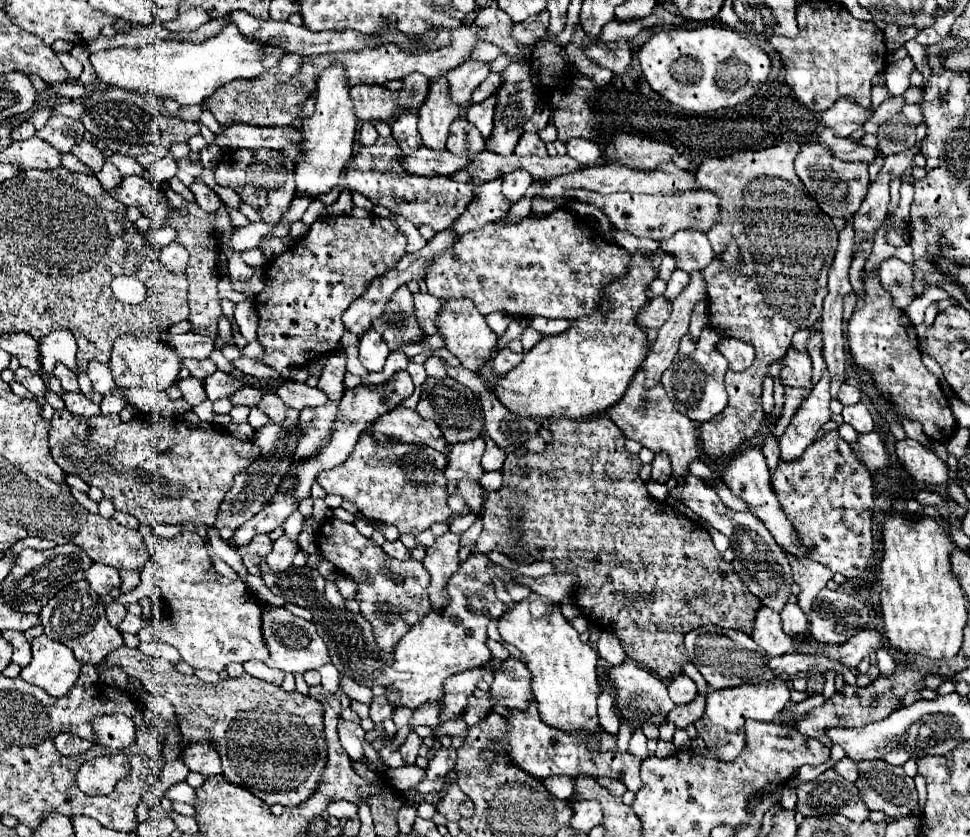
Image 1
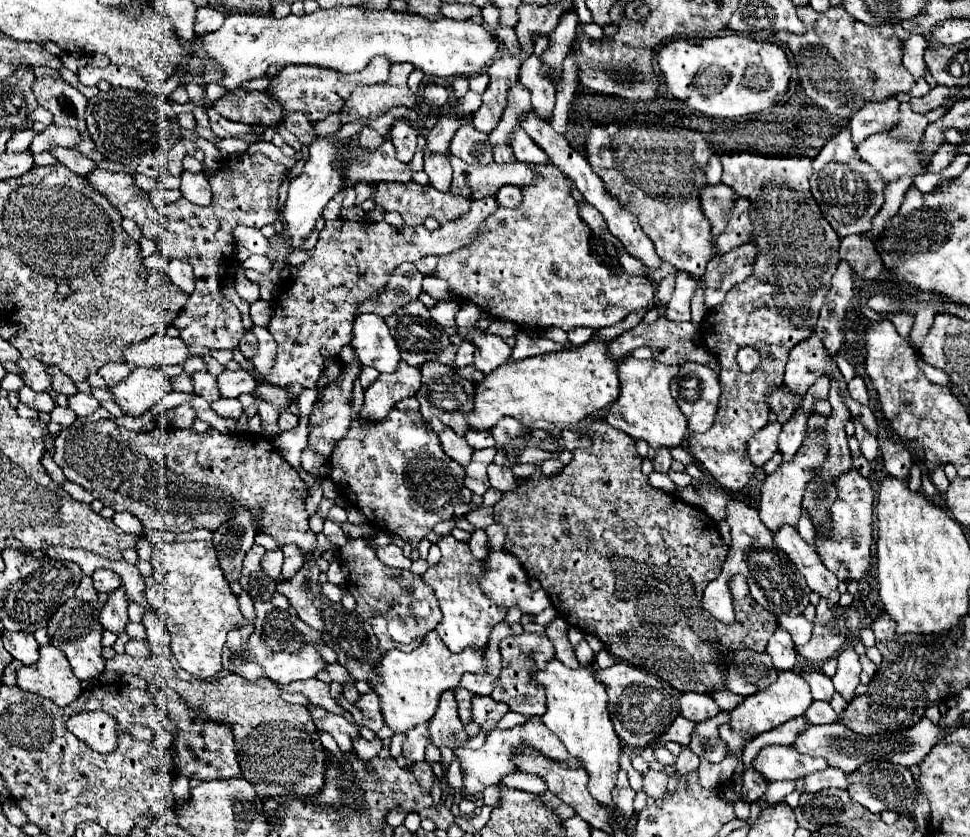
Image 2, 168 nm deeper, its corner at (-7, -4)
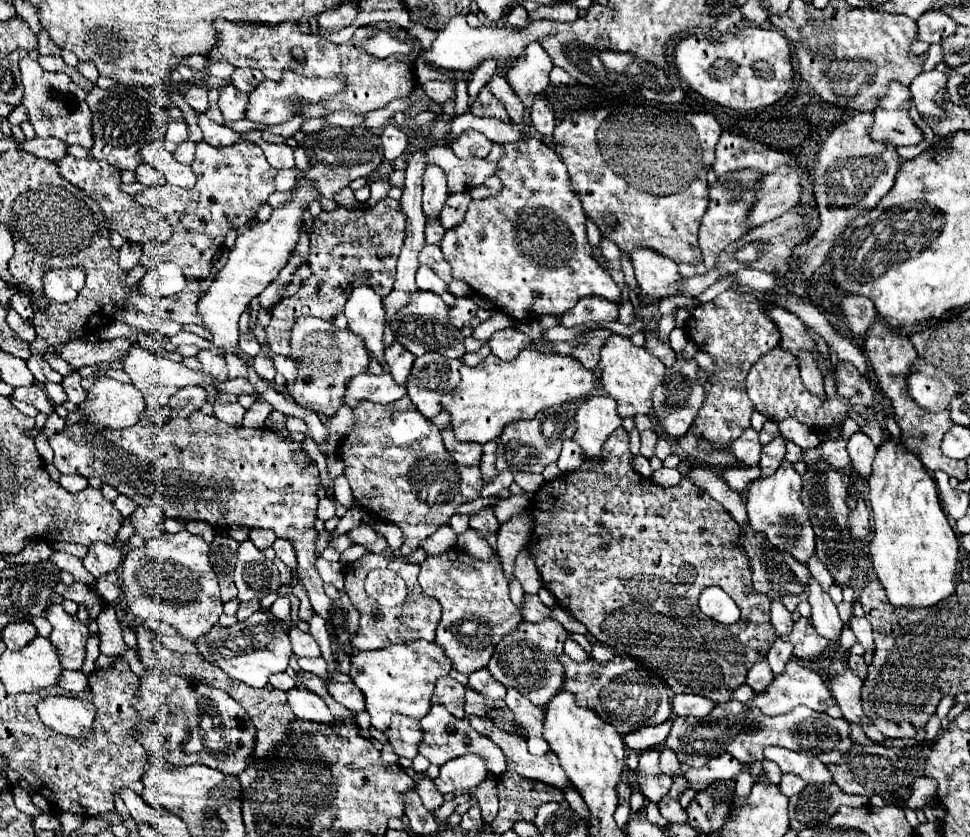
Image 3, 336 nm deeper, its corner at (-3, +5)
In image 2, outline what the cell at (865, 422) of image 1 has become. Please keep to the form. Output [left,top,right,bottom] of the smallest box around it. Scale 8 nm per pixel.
[852,418,878,460]

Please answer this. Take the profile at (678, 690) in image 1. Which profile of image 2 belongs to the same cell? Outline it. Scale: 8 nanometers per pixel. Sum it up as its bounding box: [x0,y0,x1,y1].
[680,692,720,722]

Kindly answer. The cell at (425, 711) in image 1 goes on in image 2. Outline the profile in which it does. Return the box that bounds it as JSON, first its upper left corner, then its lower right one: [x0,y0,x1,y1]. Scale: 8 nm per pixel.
[402,724,430,762]

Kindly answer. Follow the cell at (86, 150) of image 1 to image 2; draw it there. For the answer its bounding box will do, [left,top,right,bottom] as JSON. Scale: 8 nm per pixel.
[50,148,98,176]

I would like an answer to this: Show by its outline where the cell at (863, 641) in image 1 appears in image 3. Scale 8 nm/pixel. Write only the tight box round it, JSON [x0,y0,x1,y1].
[830,669,872,725]

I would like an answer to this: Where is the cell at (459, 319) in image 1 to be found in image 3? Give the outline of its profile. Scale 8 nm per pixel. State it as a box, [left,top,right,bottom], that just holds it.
[488,329,532,359]

